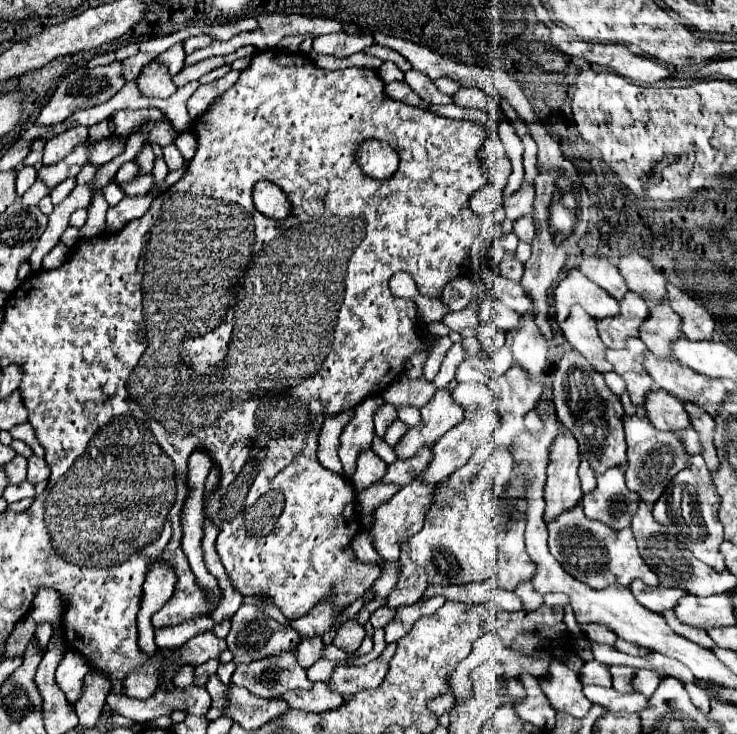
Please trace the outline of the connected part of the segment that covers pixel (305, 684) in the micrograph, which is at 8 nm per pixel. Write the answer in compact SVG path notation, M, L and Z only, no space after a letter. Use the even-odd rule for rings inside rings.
M295 652L291 654L281 654L279 658L267 658L267 660L257 660L257 662L251 662L251 664L239 664L237 666L234 662L229 662L219 666L217 668L217 678L223 680L223 684L229 685L230 682L237 684L237 686L243 686L247 688L251 694L255 696L261 696L261 698L275 698L287 690L295 690L295 688L311 688L313 682L307 678L305 670L295 662ZM235 671L235 674L233 674ZM265 688L265 690L263 690Z

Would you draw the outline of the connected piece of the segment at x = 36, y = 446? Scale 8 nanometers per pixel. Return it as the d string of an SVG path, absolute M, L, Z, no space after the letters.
M25 422L25 424L21 424L21 426L13 426L13 428L9 430L9 434L11 434L15 440L25 442L25 444L33 450L35 456L45 456L45 448L39 444L39 440L37 440L37 436L35 436L35 430L33 430L33 426L31 426L29 422Z

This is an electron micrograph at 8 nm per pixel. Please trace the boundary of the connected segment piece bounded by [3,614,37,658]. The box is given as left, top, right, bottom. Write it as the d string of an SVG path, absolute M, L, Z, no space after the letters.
M27 614L25 618L21 618L19 624L15 624L15 630L11 632L11 636L7 638L5 642L5 648L3 648L3 656L5 658L17 658L17 656L23 656L27 644L31 642L33 634L35 634L35 620Z

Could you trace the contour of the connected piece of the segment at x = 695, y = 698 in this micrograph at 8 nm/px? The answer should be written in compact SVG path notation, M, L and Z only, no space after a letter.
M689 683L684 686L693 704L702 711L708 712L710 710L710 700L707 693L695 684Z

